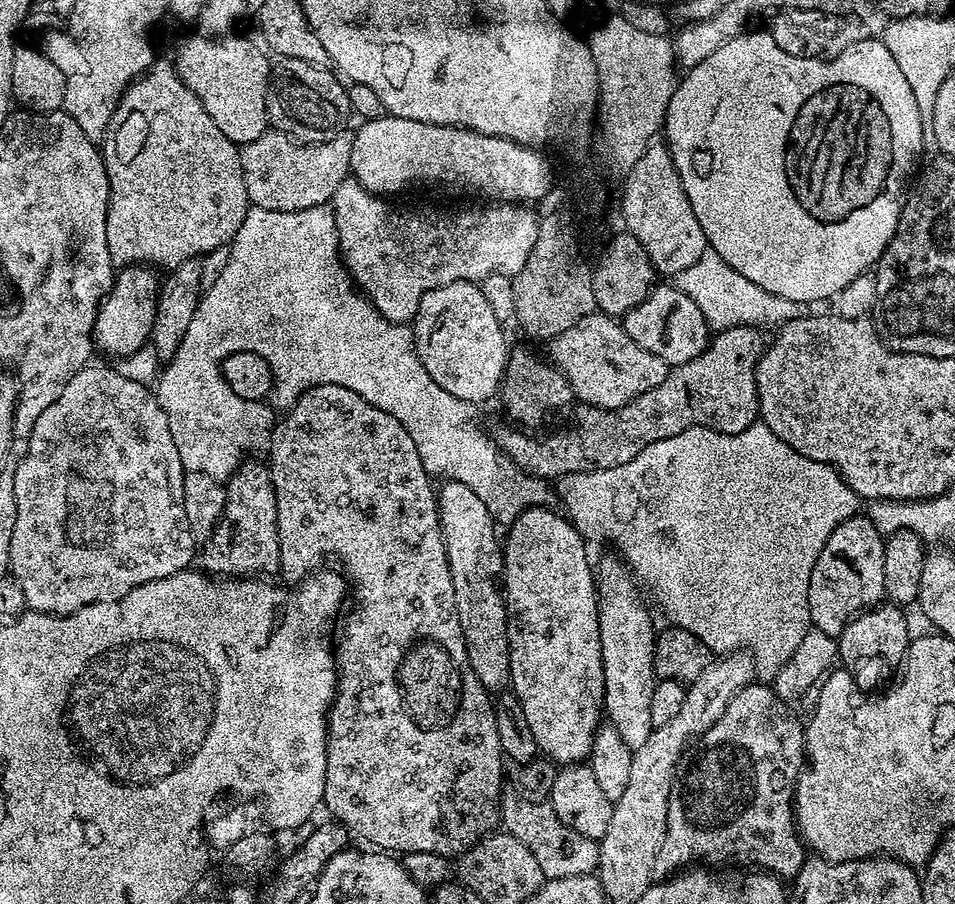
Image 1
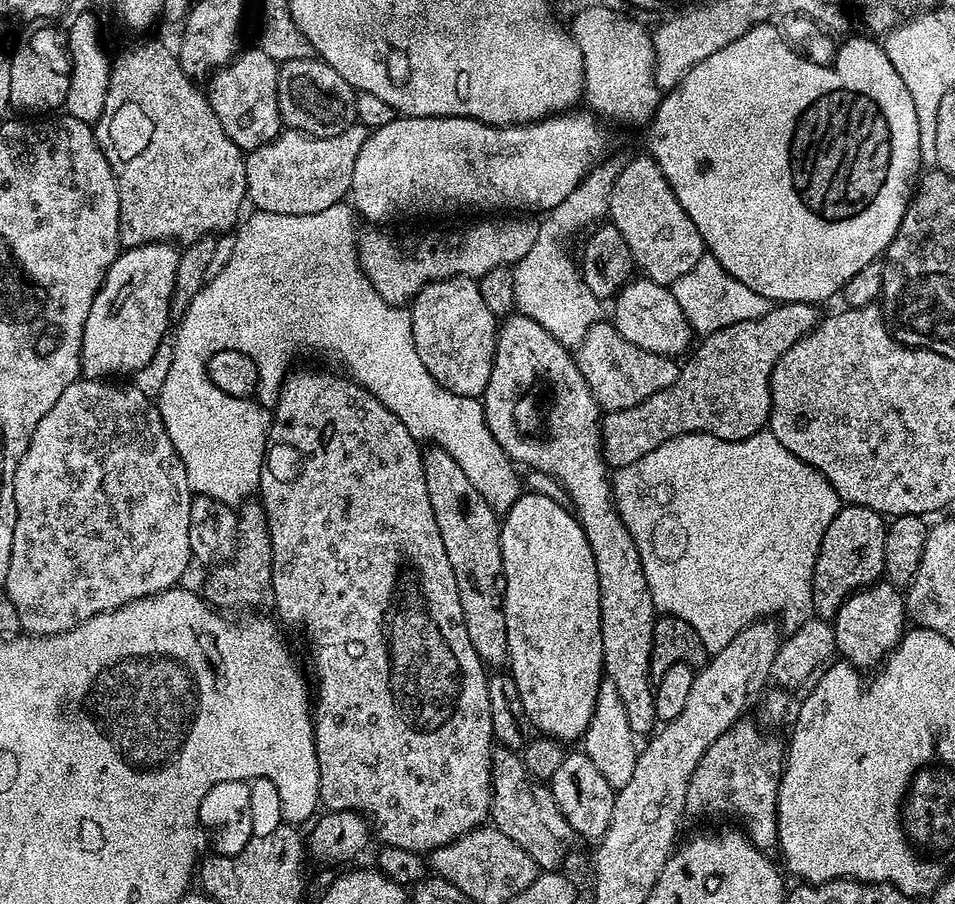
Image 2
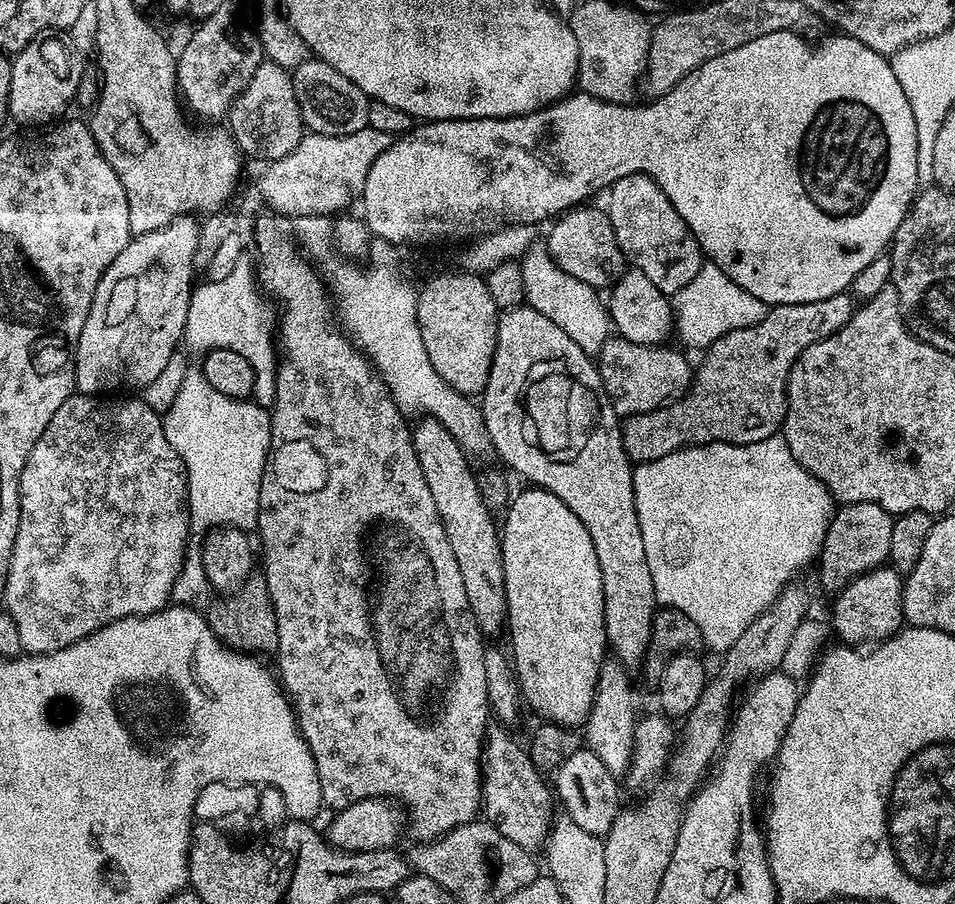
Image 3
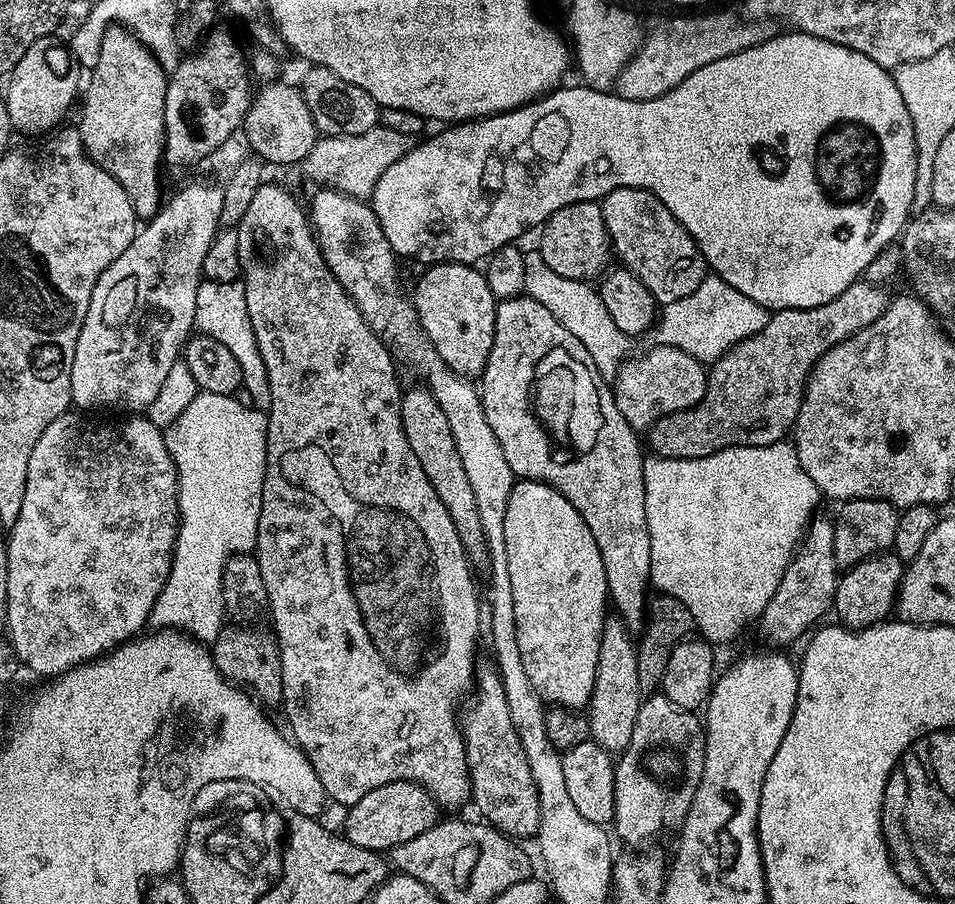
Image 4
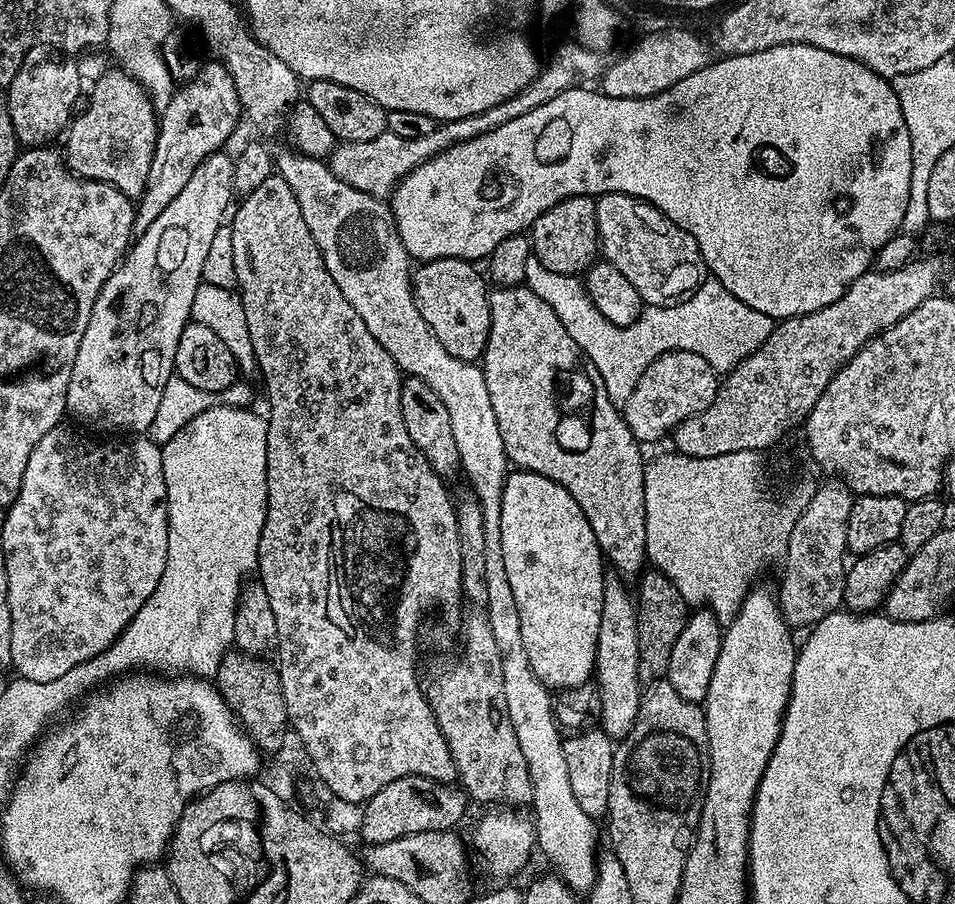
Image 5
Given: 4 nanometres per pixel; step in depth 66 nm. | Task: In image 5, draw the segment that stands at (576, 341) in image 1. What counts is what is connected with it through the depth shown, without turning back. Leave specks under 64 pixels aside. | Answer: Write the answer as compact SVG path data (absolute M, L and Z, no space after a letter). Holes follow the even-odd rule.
M667 352L658 357L654 363L647 368L638 382L638 386L630 398L622 405L622 415L626 426L634 434L634 438L645 445L652 444L655 440L660 440L669 435L686 418L706 410L710 402L714 402L718 387L718 373L712 369L710 362L702 358L702 354L690 354L689 352Z

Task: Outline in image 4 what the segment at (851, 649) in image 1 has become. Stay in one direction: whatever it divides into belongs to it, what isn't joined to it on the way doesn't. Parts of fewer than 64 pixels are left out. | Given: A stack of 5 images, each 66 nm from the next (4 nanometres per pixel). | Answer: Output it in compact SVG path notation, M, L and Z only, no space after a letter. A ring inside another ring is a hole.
M886 551L847 569L836 582L835 619L843 627L853 630L885 623L896 607L900 579L904 577L905 567L905 561L898 559L891 551Z

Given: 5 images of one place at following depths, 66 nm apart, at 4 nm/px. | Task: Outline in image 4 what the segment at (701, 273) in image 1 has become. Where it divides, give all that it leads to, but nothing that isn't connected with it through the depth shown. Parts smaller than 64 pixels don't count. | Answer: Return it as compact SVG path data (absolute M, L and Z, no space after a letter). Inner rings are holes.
M708 274L694 294L686 294L686 298L678 298L678 302L663 305L654 325L654 340L656 344L669 344L678 350L686 350L686 354L708 366L738 342L758 334L758 330L768 324L769 315L769 309L754 302L754 298L738 294L738 290L721 276Z

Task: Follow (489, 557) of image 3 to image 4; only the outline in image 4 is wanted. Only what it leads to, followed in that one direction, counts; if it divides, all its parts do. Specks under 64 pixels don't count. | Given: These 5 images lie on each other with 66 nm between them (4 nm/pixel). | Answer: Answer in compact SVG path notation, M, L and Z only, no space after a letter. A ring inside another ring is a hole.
M427 387L412 388L400 397L400 413L402 414L402 430L406 430L406 438L410 442L410 450L414 450L418 463L426 478L430 478L430 486L434 486L434 494L442 498L442 506L450 514L454 522L454 530L458 530L458 538L464 551L473 565L483 565L488 558L484 548L482 518L478 518L478 505L474 503L474 490L470 486L466 469L462 467L462 458L458 455L458 446L454 443L454 430L450 430L450 422L446 419L446 410L438 406L432 391Z

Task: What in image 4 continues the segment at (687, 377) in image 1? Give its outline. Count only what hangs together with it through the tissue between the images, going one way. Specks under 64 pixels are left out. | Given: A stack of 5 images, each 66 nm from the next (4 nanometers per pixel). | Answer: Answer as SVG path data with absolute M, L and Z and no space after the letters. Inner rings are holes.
M857 282L851 284L842 294L838 294L838 298L834 298L822 306L814 306L813 308L781 308L773 311L771 315L769 315L768 324L762 326L762 330L758 330L758 334L754 334L750 338L738 342L729 352L722 354L717 360L712 361L708 368L708 385L706 386L706 394L702 398L702 402L698 402L692 408L684 408L680 412L675 412L669 416L663 416L657 424L654 424L651 428L647 429L647 447L649 449L652 447L651 451L658 456L689 460L690 458L706 458L710 454L714 454L723 448L737 448L738 446L770 446L771 444L776 444L780 440L785 439L785 437L793 431L796 419L798 418L798 410L804 401L804 385L808 383L808 375L812 373L812 367L814 367L822 358L822 354L826 354L826 350L838 346L848 336L852 336L858 330L870 326L870 322L874 322L888 309L890 296L889 293L886 294L884 291L885 289L881 287L881 285Z

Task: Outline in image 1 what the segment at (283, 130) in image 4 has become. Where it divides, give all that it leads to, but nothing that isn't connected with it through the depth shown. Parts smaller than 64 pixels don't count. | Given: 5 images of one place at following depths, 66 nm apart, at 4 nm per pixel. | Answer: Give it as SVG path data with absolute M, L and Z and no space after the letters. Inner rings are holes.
M199 34L200 36L188 36L180 44L180 53L174 56L176 72L198 94L202 106L214 118L218 130L226 134L237 146L249 144L261 136L263 132L269 131L268 114L266 112L266 94L270 83L270 59L269 53L259 43L247 40L244 36L232 36L236 34L224 34L217 38L212 34Z

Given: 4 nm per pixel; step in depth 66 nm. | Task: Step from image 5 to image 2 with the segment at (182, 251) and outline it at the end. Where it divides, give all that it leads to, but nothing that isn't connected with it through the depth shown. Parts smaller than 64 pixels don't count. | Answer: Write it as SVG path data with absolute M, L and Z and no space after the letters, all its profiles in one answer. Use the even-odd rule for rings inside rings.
M168 242L124 248L110 266L104 285L94 298L94 306L90 306L82 336L80 370L87 379L128 378L131 372L142 371L155 358L168 332L168 323L174 320L172 291L176 288L180 252L172 248L175 247Z

